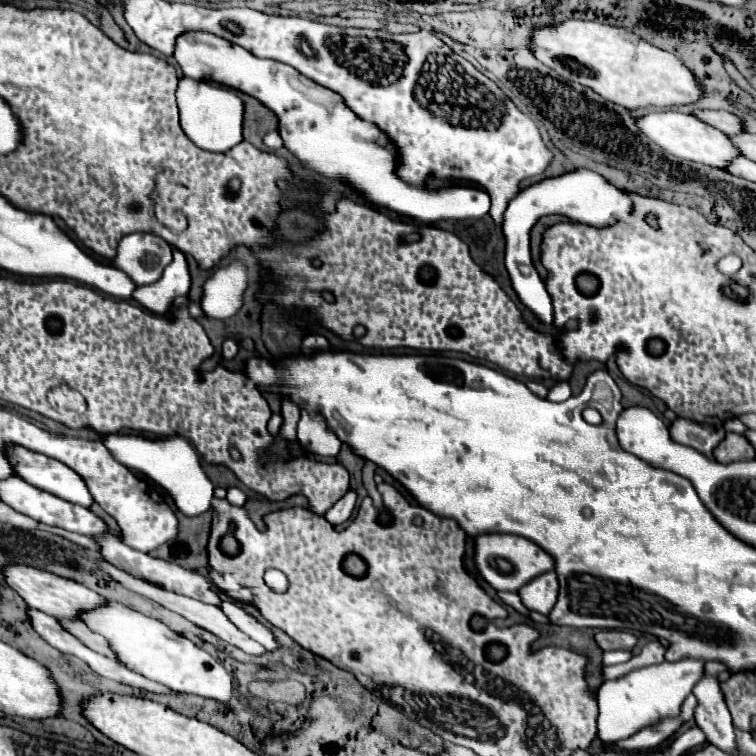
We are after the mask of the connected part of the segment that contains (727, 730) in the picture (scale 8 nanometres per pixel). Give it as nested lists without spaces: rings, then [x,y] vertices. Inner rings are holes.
[[[718,661],[704,663],[704,677],[692,689],[694,697],[698,699],[698,705],[694,709],[694,721],[706,733],[708,743],[730,755],[736,755],[738,747],[734,739],[732,717],[718,683],[718,675],[724,669],[726,667]]]

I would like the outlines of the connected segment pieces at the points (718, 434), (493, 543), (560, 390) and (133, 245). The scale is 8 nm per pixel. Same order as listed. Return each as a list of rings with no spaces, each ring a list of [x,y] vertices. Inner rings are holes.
[[[678,417],[674,423],[670,423],[668,427],[672,441],[680,443],[680,445],[688,445],[694,447],[696,451],[700,451],[702,455],[706,455],[708,459],[712,459],[712,451],[714,447],[724,439],[726,431],[724,427],[712,427],[712,425],[700,425],[692,419]]]
[[[484,533],[474,537],[474,565],[480,577],[496,591],[518,591],[522,585],[532,581],[536,575],[554,569],[552,557],[536,543],[506,533]]]
[[[566,381],[556,383],[556,385],[548,391],[548,399],[550,399],[550,401],[556,401],[556,403],[566,401],[570,395],[572,395],[572,391],[570,391],[570,385],[568,385]]]
[[[150,233],[122,237],[112,265],[128,273],[136,285],[150,285],[162,277],[164,267],[172,261],[172,247]]]

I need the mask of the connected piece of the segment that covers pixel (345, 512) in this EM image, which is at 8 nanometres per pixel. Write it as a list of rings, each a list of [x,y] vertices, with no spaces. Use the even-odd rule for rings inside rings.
[[[348,491],[348,493],[326,513],[326,519],[328,519],[332,525],[344,523],[344,521],[350,517],[350,513],[352,513],[354,503],[356,503],[356,493],[354,493],[354,491]]]

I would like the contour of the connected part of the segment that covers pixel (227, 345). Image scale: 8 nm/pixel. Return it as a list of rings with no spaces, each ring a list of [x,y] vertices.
[[[226,339],[226,341],[222,343],[222,355],[224,355],[224,359],[226,359],[226,361],[234,359],[238,351],[240,351],[240,345],[238,345],[238,341],[236,341],[236,339]]]

